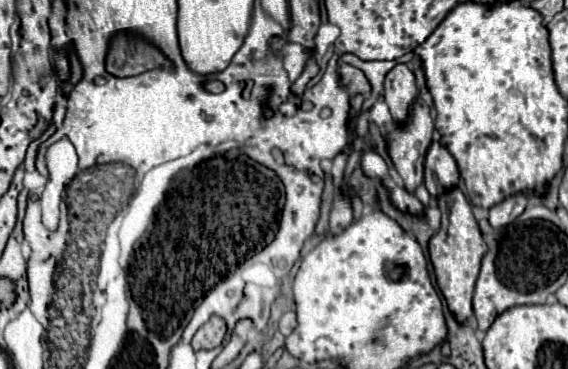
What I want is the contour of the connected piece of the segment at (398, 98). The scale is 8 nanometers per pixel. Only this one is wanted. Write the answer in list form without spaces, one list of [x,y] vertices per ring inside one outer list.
[[[406,63],[394,65],[384,77],[384,99],[396,123],[402,123],[410,115],[410,105],[418,95],[414,73]]]

